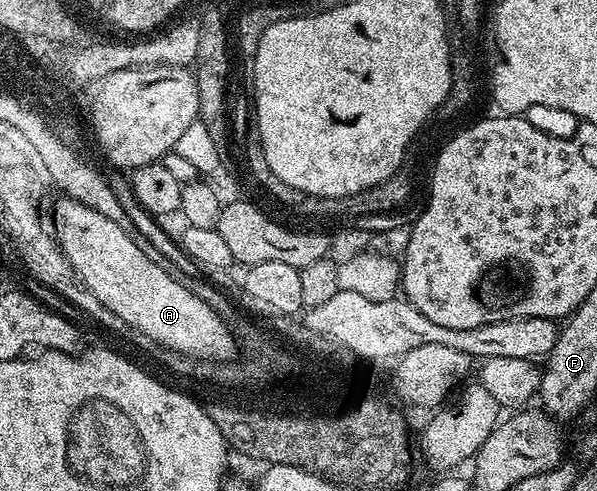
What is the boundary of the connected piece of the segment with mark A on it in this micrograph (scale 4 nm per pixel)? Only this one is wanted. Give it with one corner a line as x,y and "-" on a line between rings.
62,196
59,199
54,206
54,220
52,219
54,236
64,256
70,261
74,276
105,308
120,316
131,331
150,336
159,345
174,349
176,353
218,362
235,357
234,333
223,324
220,316
216,316
216,312
212,312
212,308
208,308
208,304
204,304
204,300
188,292
184,284
176,284
176,280
172,280
172,276
168,276
168,272
161,270
157,264
152,264
152,260
148,260
148,256
144,256
144,252
140,252
140,248
136,248
136,244
128,240
128,232
122,231
117,224
112,224
108,216
100,216
100,212
71,198

